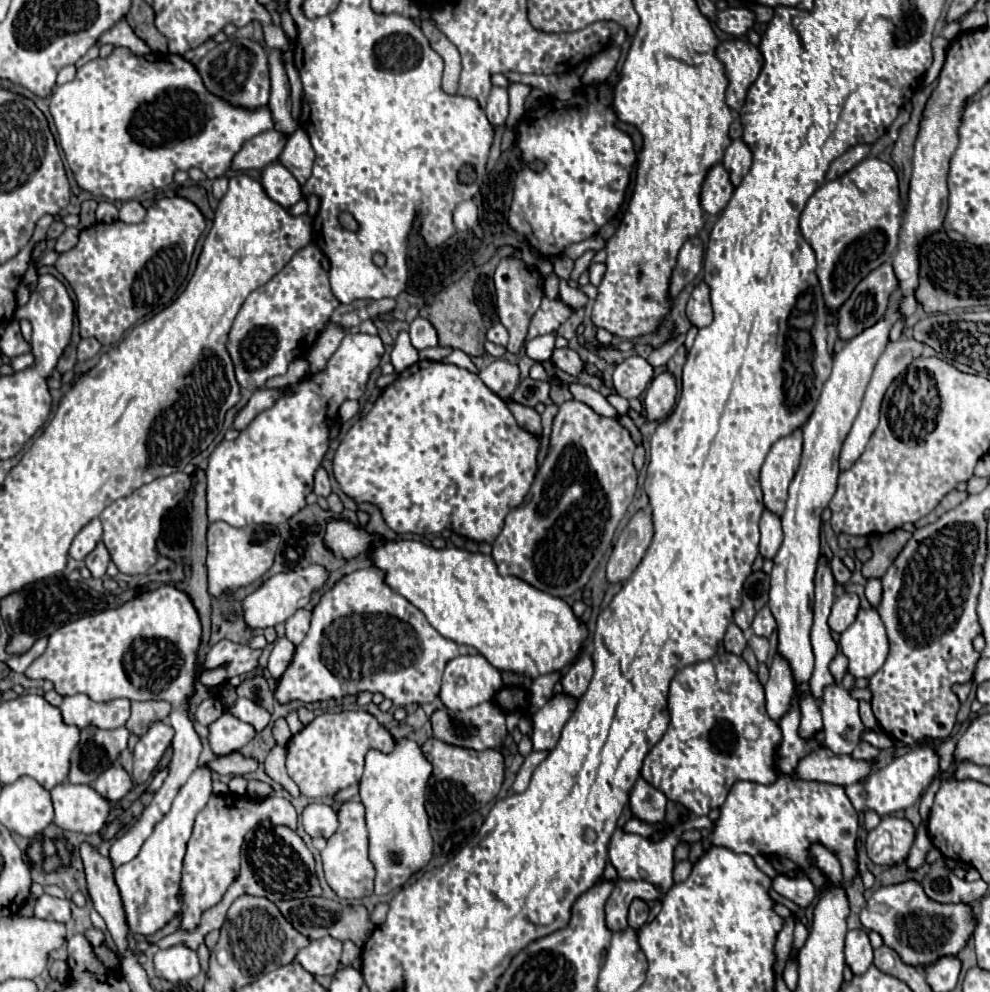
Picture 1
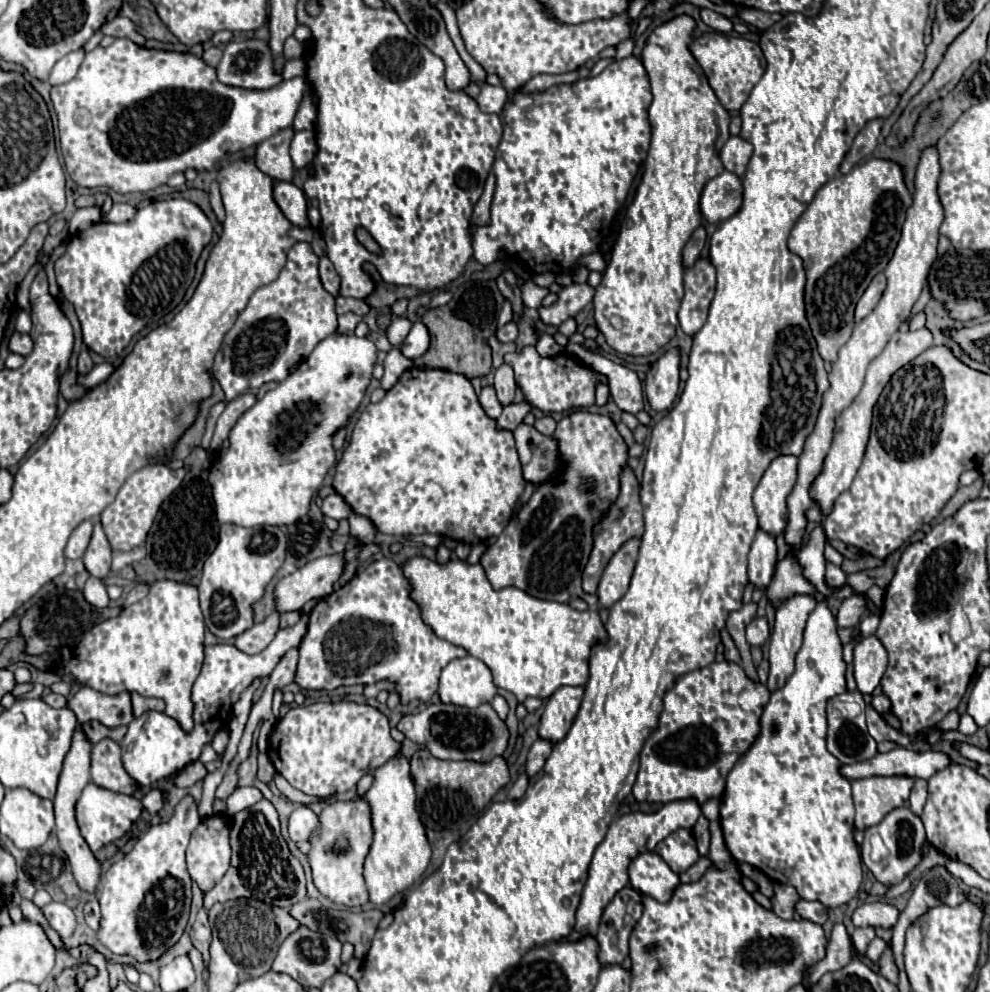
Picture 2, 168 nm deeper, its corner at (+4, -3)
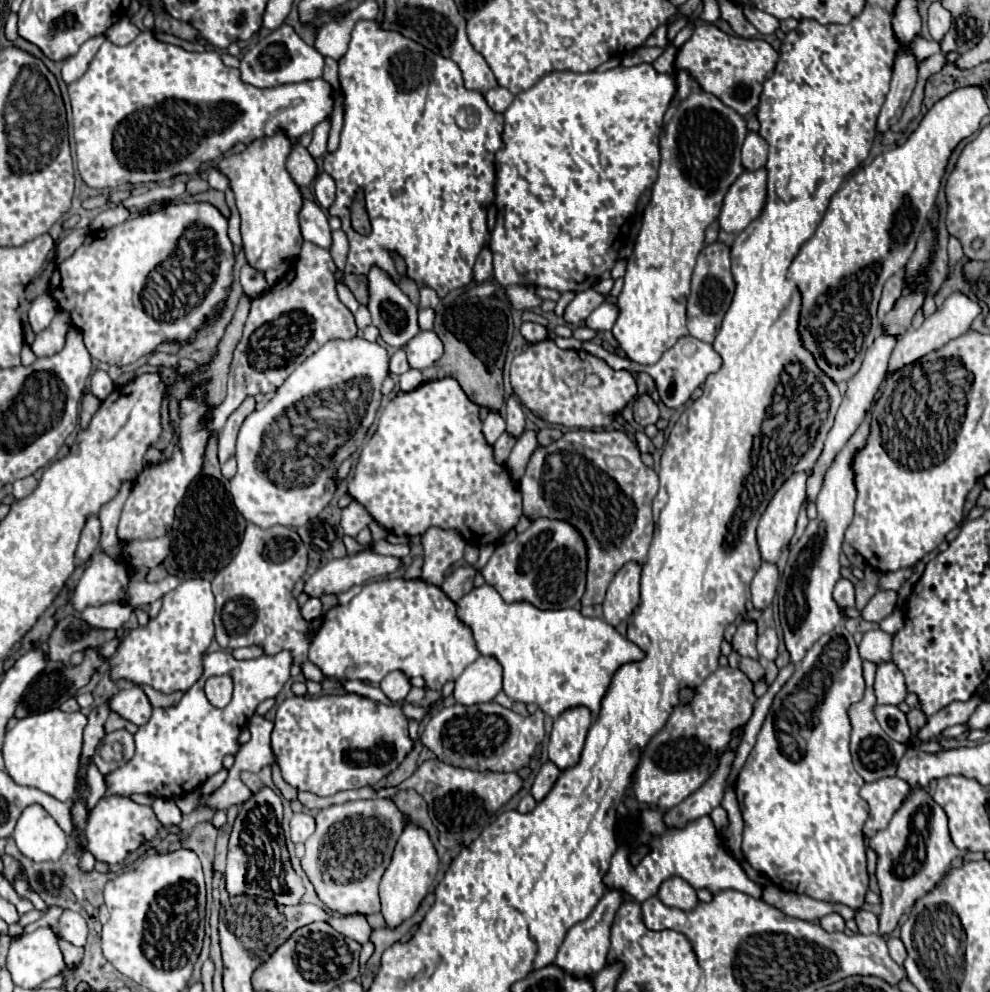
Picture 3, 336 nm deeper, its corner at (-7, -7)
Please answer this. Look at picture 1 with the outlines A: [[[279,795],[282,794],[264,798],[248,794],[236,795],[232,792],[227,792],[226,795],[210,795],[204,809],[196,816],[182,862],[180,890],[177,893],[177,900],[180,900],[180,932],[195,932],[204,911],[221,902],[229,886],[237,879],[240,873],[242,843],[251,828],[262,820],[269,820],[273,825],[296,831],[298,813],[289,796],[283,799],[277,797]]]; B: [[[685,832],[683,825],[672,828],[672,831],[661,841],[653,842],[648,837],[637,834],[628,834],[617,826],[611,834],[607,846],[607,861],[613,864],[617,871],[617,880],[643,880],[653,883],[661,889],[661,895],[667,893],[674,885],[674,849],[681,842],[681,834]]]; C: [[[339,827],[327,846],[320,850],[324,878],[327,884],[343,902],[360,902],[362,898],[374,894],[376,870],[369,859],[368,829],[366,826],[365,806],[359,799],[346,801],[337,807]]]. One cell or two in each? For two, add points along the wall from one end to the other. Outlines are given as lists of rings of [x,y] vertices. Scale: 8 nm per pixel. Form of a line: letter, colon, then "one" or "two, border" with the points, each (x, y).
A: one
B: one
C: one

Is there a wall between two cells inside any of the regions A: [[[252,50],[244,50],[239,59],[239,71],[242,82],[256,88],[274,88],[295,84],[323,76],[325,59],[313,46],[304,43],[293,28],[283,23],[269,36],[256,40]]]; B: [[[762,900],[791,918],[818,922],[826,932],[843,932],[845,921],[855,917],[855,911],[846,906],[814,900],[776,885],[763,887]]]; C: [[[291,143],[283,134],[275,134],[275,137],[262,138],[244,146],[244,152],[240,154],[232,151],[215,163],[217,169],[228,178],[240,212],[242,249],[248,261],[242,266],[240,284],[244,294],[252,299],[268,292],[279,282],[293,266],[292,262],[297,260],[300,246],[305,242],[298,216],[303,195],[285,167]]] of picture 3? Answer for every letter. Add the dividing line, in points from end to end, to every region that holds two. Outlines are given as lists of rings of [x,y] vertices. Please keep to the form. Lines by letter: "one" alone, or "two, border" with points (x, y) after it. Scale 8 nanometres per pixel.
A: one
B: two, border (844, 921), (835, 911), (832, 911), (826, 913), (818, 922)
C: two, border (247, 263), (257, 269), (271, 286)

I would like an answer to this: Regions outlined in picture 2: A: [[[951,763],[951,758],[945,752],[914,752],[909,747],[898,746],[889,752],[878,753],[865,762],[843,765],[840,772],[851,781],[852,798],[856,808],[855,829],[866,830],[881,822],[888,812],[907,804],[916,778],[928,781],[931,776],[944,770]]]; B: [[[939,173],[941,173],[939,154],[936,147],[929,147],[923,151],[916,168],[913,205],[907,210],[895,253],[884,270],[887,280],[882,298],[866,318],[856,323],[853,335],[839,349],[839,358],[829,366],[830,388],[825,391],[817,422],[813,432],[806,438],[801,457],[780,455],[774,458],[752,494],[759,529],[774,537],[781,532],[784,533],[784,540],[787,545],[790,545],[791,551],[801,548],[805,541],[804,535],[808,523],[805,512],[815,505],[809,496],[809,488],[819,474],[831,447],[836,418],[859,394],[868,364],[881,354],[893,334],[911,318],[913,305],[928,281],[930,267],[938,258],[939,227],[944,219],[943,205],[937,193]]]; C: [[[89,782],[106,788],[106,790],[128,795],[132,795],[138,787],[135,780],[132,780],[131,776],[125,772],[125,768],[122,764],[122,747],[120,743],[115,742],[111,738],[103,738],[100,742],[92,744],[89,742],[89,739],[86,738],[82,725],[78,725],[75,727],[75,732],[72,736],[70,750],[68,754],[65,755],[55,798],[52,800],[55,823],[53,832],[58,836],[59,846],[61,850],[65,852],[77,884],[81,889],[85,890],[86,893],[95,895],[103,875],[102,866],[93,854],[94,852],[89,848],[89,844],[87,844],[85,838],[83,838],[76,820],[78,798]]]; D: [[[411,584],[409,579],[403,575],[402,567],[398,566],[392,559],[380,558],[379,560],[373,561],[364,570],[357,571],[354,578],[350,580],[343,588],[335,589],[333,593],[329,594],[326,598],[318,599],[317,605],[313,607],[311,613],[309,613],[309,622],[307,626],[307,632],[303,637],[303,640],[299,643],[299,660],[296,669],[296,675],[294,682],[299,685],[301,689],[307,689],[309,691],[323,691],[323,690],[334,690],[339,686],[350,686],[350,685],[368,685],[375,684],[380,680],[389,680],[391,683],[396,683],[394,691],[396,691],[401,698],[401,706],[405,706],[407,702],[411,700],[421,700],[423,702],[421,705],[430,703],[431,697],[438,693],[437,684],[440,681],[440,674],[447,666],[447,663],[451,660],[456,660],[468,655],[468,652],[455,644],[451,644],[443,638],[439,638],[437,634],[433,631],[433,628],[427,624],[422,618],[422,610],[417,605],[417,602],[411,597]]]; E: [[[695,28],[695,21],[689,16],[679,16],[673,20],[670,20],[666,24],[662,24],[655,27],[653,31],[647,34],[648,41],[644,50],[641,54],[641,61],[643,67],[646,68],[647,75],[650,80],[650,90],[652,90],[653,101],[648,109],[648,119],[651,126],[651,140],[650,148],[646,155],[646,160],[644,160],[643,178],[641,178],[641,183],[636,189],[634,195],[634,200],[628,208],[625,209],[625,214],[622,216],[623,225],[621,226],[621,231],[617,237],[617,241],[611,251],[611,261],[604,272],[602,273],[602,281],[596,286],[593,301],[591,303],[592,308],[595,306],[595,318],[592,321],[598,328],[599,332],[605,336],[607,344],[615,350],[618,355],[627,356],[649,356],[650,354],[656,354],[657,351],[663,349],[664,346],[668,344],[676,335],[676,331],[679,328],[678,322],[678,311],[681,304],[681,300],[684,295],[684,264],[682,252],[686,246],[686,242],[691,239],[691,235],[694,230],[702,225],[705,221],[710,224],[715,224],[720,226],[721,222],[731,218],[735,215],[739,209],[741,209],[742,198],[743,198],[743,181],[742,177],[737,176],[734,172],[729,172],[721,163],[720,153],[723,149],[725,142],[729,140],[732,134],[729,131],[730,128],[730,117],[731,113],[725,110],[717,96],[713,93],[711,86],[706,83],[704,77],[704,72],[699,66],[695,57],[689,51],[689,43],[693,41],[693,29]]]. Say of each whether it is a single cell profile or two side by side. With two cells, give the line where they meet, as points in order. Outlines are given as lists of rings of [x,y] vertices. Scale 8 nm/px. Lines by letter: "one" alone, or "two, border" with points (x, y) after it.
A: two, border (914, 779), (906, 775), (872, 775), (869, 777), (859, 777), (851, 782)
B: two, border (798, 457), (796, 481), (786, 498), (787, 520), (784, 532)
C: two, border (93, 744), (89, 754), (89, 774), (92, 781)
D: one
E: two, border (725, 170), (712, 177), (702, 187), (699, 196), (699, 208), (704, 221)

